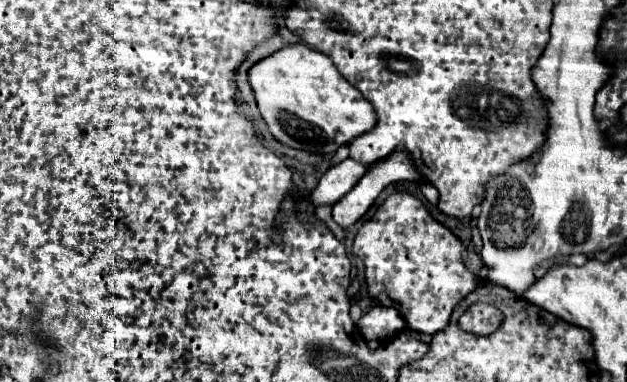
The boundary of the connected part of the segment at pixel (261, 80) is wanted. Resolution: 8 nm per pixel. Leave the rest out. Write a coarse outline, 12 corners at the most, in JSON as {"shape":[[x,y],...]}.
{"shape":[[291,43],[249,69],[271,135],[335,153],[377,115],[333,61]]}

